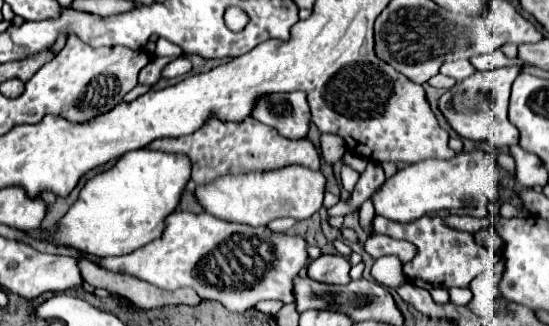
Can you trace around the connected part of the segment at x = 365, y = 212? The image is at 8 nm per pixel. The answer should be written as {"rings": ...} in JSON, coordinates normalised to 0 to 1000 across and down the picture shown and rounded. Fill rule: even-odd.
{"rings":[[[674,610],[667,613],[656,635],[654,663],[656,663],[654,684],[658,699],[663,706],[663,712],[674,721],[676,712],[672,709],[670,699],[676,684],[676,675],[683,663],[681,635]]]}

